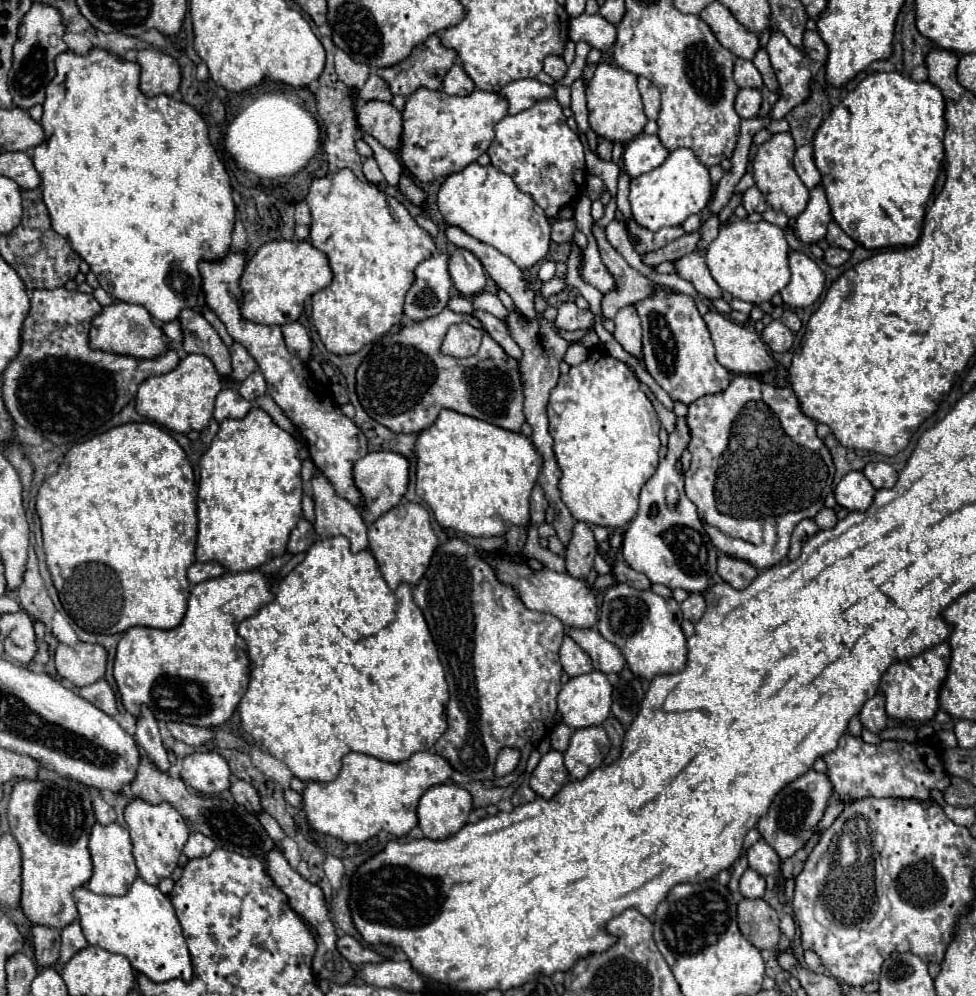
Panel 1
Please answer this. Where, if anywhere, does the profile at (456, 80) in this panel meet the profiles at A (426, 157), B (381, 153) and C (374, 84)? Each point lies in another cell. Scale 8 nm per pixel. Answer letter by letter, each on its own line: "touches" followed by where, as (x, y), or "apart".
A: touches (455, 94)
B: apart
C: apart

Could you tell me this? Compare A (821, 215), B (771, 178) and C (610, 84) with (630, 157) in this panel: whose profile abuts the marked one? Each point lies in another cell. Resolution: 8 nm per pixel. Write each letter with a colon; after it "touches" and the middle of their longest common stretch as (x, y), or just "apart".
A: apart
B: apart
C: touches (633, 138)

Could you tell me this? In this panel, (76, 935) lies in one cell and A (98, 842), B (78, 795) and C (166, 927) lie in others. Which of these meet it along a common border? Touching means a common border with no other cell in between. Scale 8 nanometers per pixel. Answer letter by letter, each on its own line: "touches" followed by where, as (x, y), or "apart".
A: apart
B: touches (68, 923)
C: touches (82, 933)

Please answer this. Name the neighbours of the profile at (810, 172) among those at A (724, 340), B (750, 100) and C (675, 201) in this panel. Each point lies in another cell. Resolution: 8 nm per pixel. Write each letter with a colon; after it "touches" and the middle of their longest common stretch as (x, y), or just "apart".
A: apart
B: apart
C: apart

